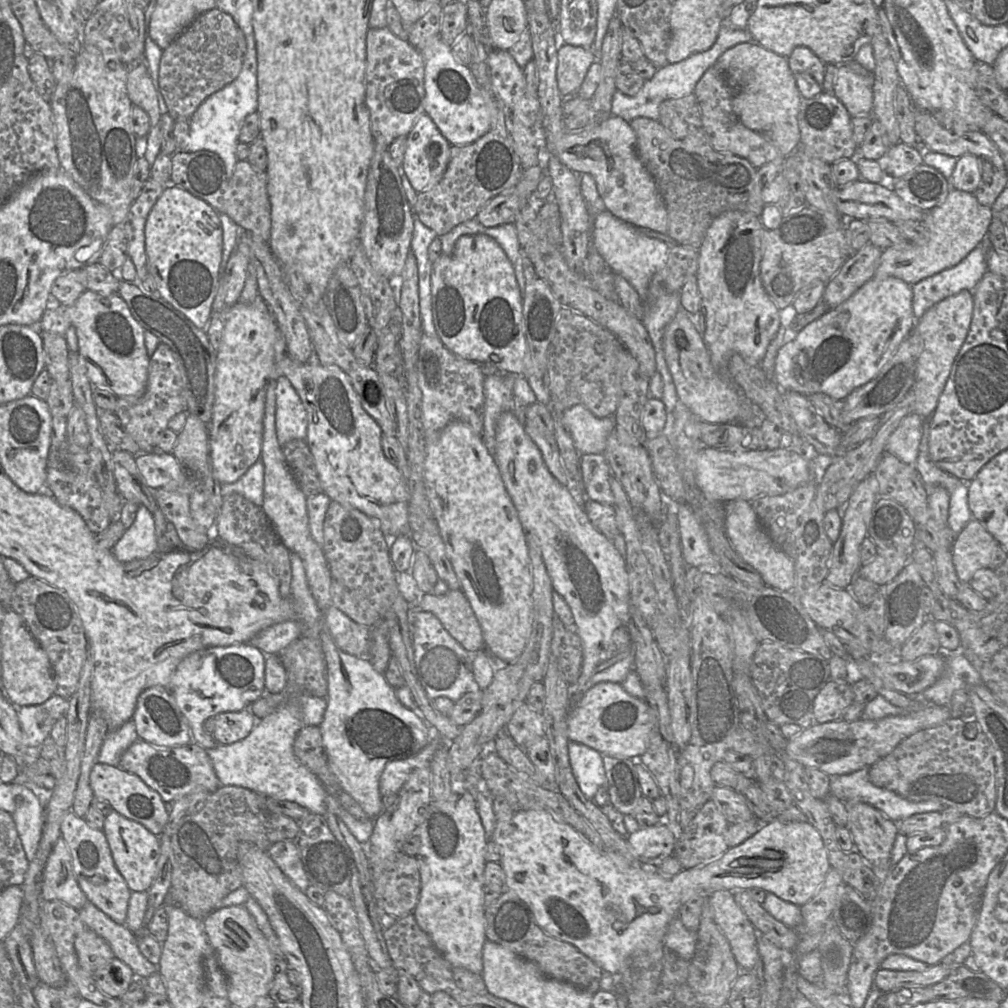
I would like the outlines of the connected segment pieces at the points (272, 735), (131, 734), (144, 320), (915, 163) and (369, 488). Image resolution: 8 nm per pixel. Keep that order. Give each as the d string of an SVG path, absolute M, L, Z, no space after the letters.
M287 677L286 691L291 696L290 702L283 703L276 708L272 713L264 719L258 720L250 734L235 743L229 745L217 745L212 749L206 749L207 754L211 760L216 776L219 780L220 786L238 786L252 790L256 793L262 794L267 798L275 800L285 800L294 802L300 806L305 807L311 813L325 816L327 813L337 815L348 827L352 835L359 843L365 843L367 846L374 829L374 819L357 819L346 811L340 804L336 793L331 793L326 790L317 777L311 773L300 761L296 758L293 752L293 744L297 733L304 727L298 707L294 704L292 699L296 693L300 693Z
M132 720L117 729L110 730L101 745L98 762L119 766L122 754L138 739L136 726Z
M121 281L117 295L127 304L133 318L147 332L156 336L174 354L186 389L187 414L198 417L206 426L210 424L215 399L216 352L205 329L196 327L187 317L166 302L160 294L147 293L140 288L140 281Z
M899 142L891 146L878 162L888 176L899 179L923 164L923 151Z
M285 352L281 361L275 363L275 371L277 373L277 377L284 376L290 381L292 387L297 392L307 412L308 425L307 425L306 441L314 458L316 471L321 483L322 491L325 494L327 494L332 501L349 505L365 513L369 517L375 518L379 522L380 528L386 537L386 543L388 544L389 547L393 544L393 542L398 536L409 535L409 523L408 523L409 491L406 486L406 481L401 471L395 465L393 465L391 462L387 460L381 446L381 439L383 435L382 429L379 426L379 424L375 421L375 419L371 417L362 407L359 397L355 392L348 375L340 367L336 365L322 365L318 361L299 363L291 359L287 352Z

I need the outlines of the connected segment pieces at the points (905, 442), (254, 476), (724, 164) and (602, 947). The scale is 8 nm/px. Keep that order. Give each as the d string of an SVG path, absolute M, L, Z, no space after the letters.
M915 413L904 417L890 434L886 451L906 464L915 464L923 431L923 418Z
M259 459L236 482L221 485L221 495L226 497L231 494L239 494L261 507L263 504L263 489L264 465Z
M637 117L630 122L637 137L638 155L654 178L668 213L668 234L681 246L699 249L713 220L726 211L740 211L761 218L764 204L759 197L757 169L745 158L714 150L703 128L683 139L674 138L658 120Z
M525 810L514 812L510 819L505 821L497 821L493 832L492 841L494 841L501 855L500 865L505 873L505 887L516 893L516 895L526 903L531 910L535 922L548 935L567 942L576 947L580 952L589 957L603 971L613 975L619 975L626 960L636 951L653 951L664 945L665 936L670 922L679 916L681 906L691 897L698 894L710 895L716 890L741 891L751 888L759 888L766 892L774 893L784 901L791 902L798 906L807 903L817 893L818 889L825 880L828 871L831 869L827 850L823 843L820 833L809 822L786 822L780 819L774 819L768 824L762 824L760 830L753 836L745 840L738 846L729 848L718 858L704 862L699 866L682 870L670 879L662 877L657 868L647 868L639 862L629 862L623 856L612 851L597 850L592 847L579 832L567 823L557 821L553 816L545 810Z

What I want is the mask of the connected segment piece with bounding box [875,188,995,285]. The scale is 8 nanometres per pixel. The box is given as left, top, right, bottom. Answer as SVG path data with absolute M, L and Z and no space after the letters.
M950 188L943 203L925 212L925 243L907 241L883 250L875 277L892 276L914 285L957 265L986 239L994 215L992 208L981 205L973 193Z

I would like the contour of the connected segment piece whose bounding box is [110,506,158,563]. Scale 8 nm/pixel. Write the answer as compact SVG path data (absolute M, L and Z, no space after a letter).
M144 506L137 510L135 521L110 549L121 563L146 559L158 550L153 514Z

